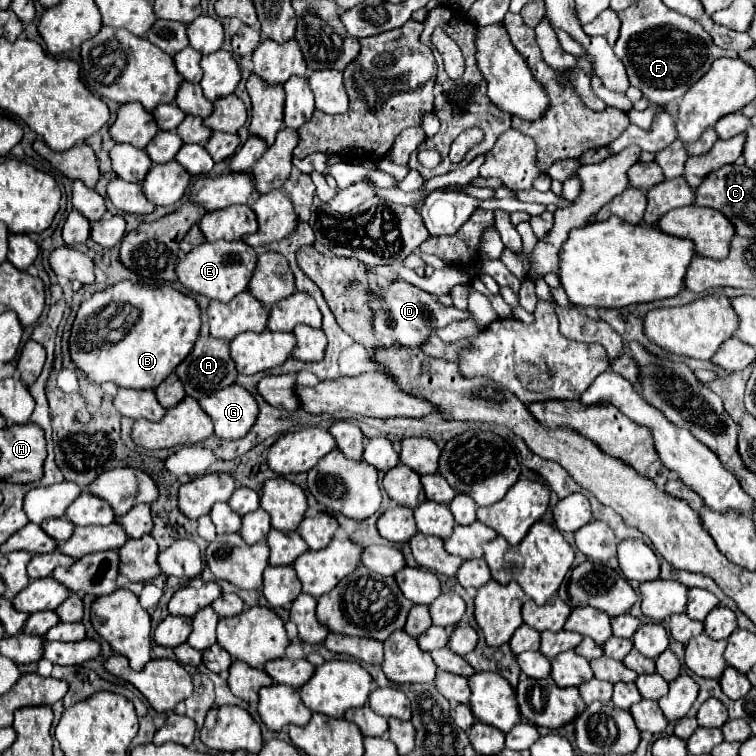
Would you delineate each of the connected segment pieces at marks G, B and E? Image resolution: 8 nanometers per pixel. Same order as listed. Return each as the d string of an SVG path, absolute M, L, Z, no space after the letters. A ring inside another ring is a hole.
M230 385L198 403L212 419L214 435L220 439L240 439L256 423L258 405L252 393L240 385Z
M122 281L94 293L80 305L70 333L70 357L90 383L102 385L112 381L124 389L156 389L186 359L188 351L192 351L200 325L200 309L192 297L168 285L152 289L134 281Z
M214 241L214 243L202 243L194 247L190 253L186 253L186 257L180 259L176 265L176 277L186 289L200 293L208 299L228 303L232 297L236 297L248 287L254 275L254 267L256 267L256 251L246 243Z

